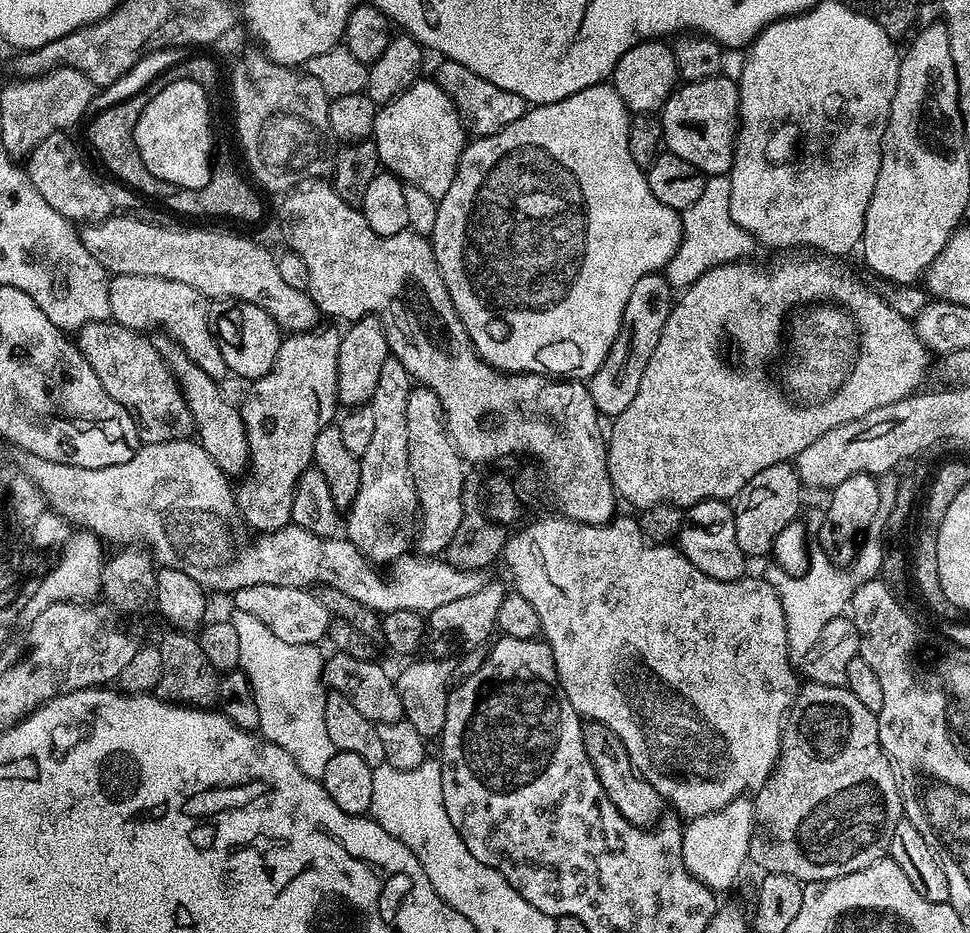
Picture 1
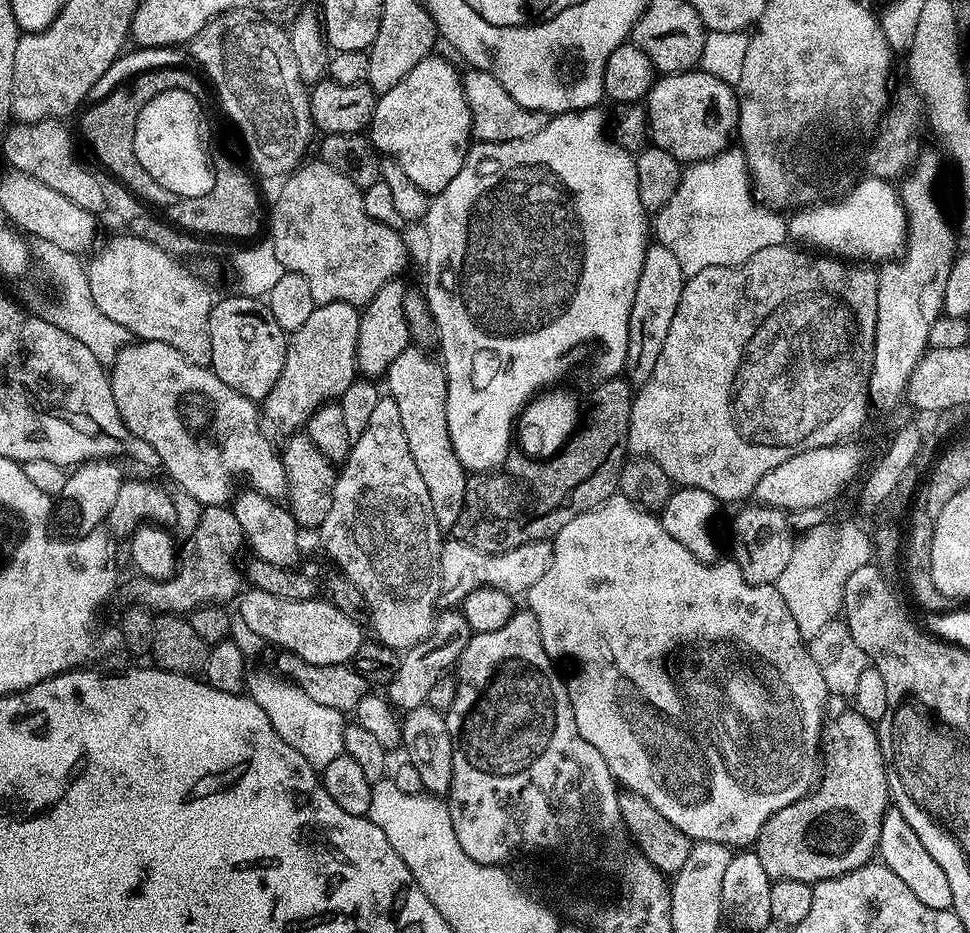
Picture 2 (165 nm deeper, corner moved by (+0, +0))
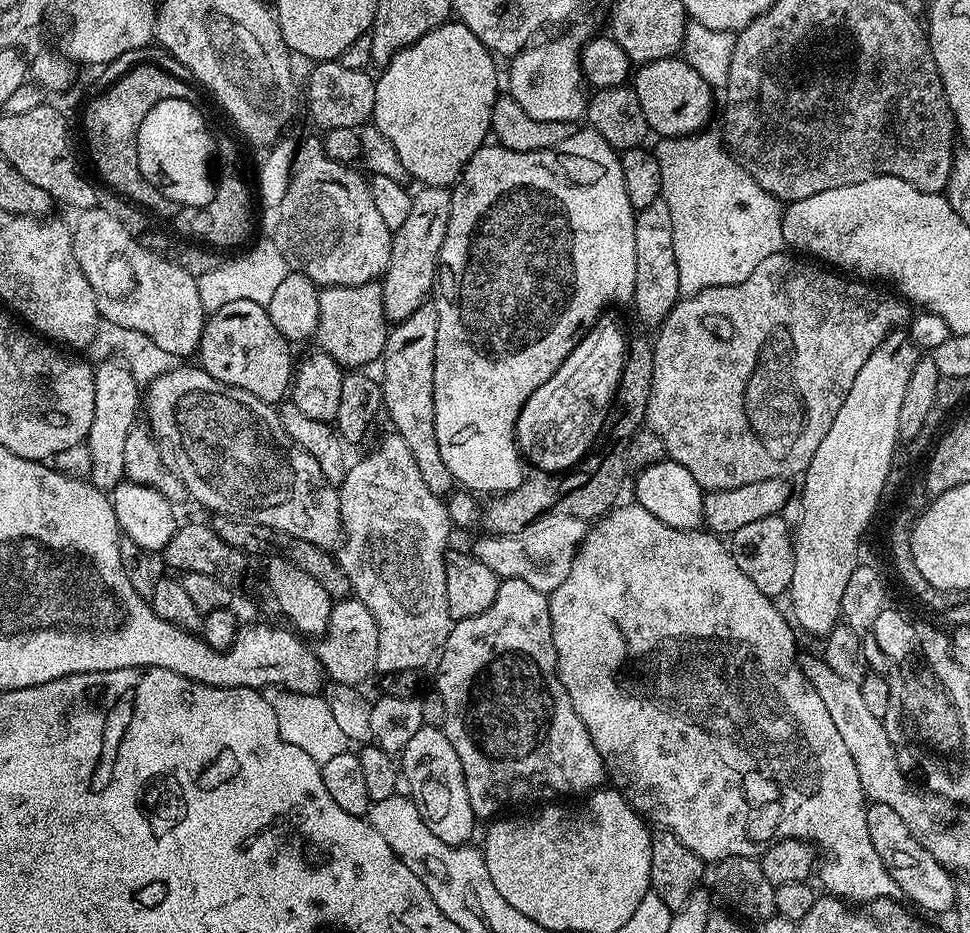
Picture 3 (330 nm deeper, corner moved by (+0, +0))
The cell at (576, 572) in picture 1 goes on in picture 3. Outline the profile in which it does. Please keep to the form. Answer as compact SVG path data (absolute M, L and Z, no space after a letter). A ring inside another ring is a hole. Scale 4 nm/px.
M635 502L620 506L605 512L589 527L562 586L548 596L556 673L560 675L562 686L566 686L574 710L578 718L582 718L602 758L607 779L649 825L674 834L678 842L694 850L694 854L705 862L719 862L731 856L759 857L776 843L781 835L780 827L792 828L795 824L808 824L813 820L817 842L833 856L820 872L820 880L831 895L848 902L879 902L895 897L897 886L884 868L882 858L878 858L874 842L870 842L870 830L866 826L868 804L858 778L858 766L854 766L854 758L850 758L850 750L846 750L846 742L842 742L842 734L838 734L838 726L834 718L830 718L830 710L826 710L818 690L814 690L806 674L802 674L796 636L792 633L789 617L785 613L784 617L772 605L775 604L773 597L762 594L762 590L742 574L738 562L734 562L731 547L721 537L707 530L683 532L666 526L666 522L658 522L650 510Z

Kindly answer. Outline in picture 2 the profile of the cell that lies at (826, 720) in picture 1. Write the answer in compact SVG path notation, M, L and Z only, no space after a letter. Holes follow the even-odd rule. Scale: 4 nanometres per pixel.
M855 710L829 715L822 725L818 752L822 760L824 756L824 773L821 776L819 773L818 783L800 800L775 812L756 835L754 850L771 881L797 880L813 885L817 880L853 872L877 855L882 818L890 807L890 793L888 770L873 721L862 718Z

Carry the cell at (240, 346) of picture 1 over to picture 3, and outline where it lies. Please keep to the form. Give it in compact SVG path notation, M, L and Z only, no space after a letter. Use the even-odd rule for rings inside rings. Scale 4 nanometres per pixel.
M252 301L229 302L205 319L198 364L206 374L218 378L218 382L246 390L246 394L254 394L254 398L276 406L289 395L294 375L294 359L288 348L290 342L278 334L278 326L270 322L265 305Z

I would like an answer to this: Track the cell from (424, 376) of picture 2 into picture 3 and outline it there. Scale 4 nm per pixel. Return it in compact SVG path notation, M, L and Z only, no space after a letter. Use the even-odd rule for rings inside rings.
M426 302L410 314L401 324L395 325L388 333L388 341L384 347L382 365L384 376L379 377L380 389L384 395L383 411L388 412L392 419L391 427L406 442L414 462L418 462L418 470L422 474L422 482L435 496L444 498L453 491L454 481L450 474L450 466L442 462L442 450L438 450L438 434L434 430L434 354L436 353L436 339L438 338L438 314L435 303Z

